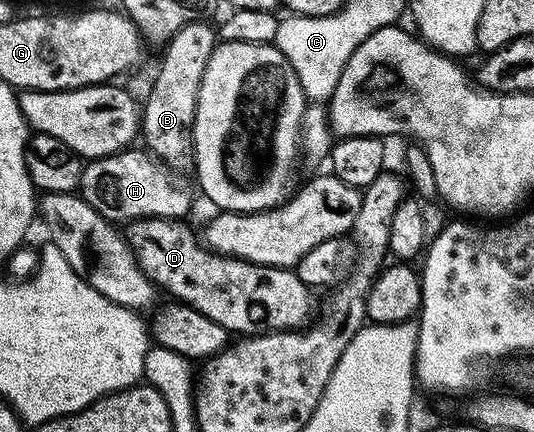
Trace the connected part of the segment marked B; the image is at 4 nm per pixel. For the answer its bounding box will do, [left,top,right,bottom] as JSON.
[141,20,217,176]

